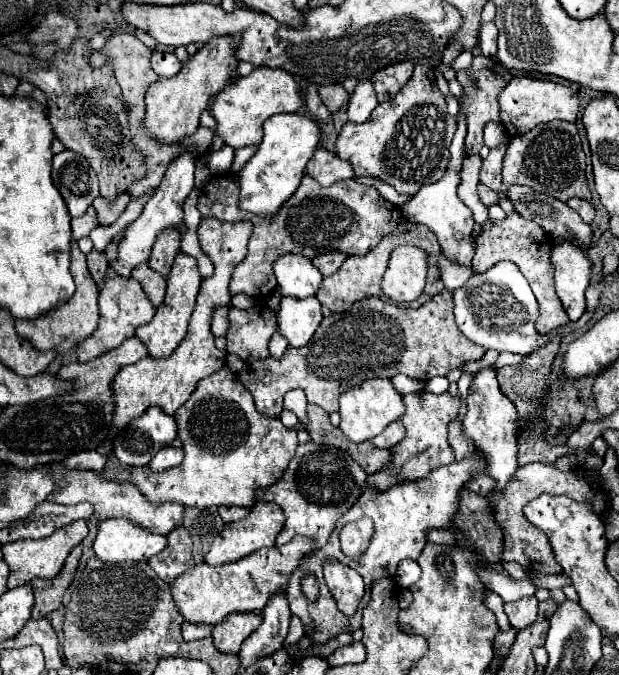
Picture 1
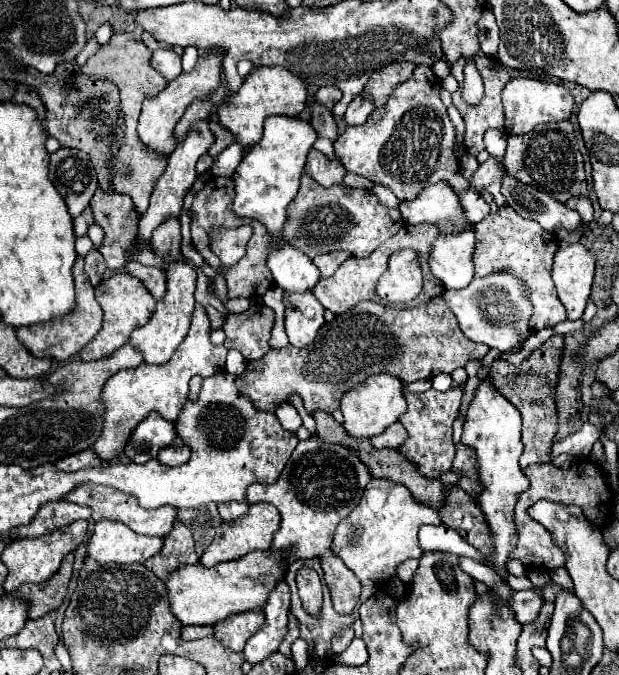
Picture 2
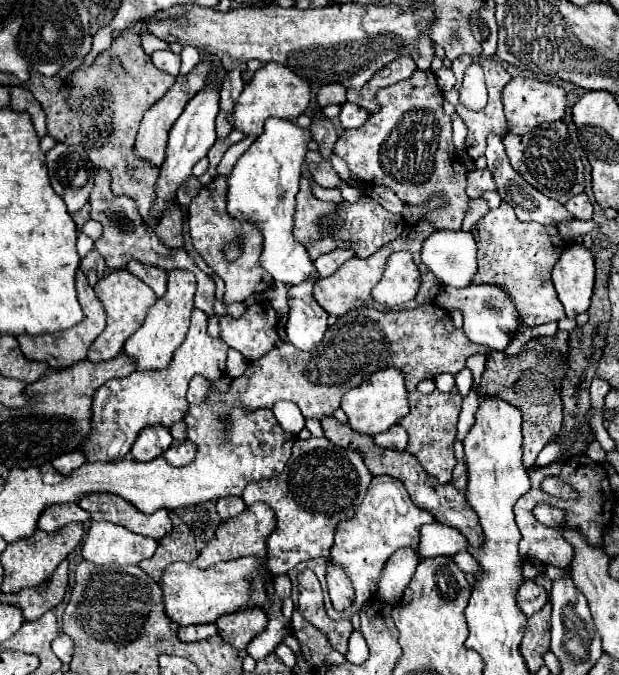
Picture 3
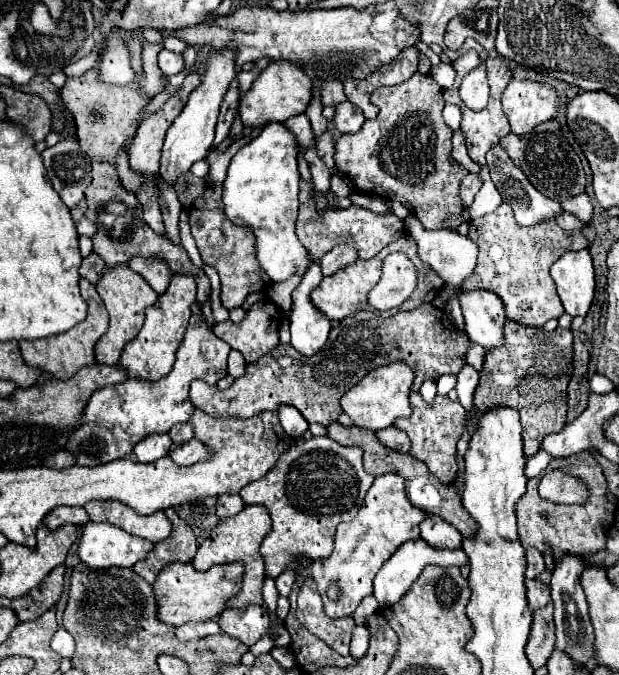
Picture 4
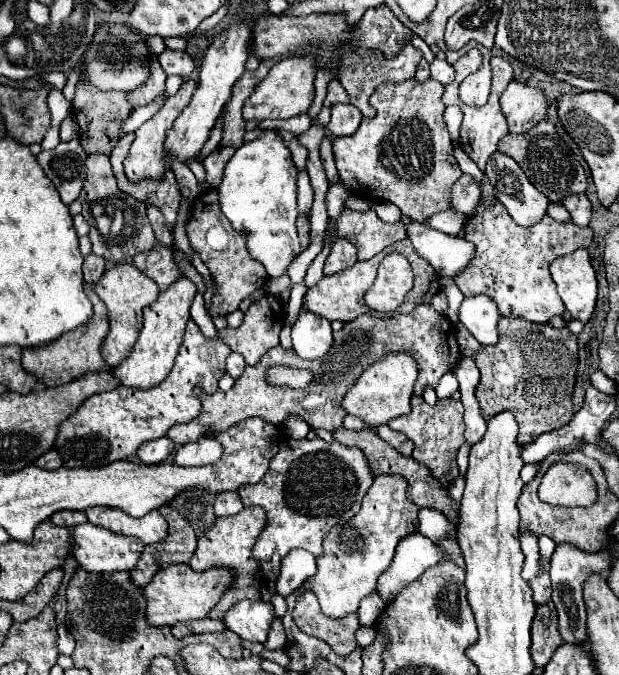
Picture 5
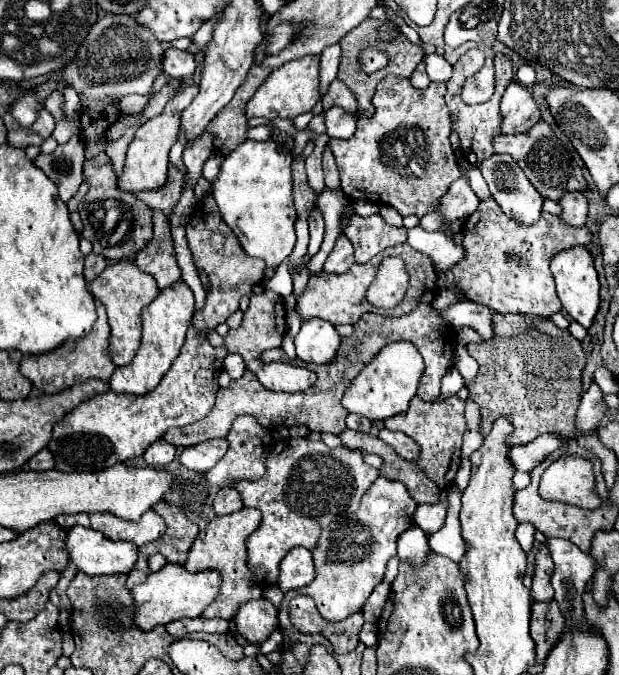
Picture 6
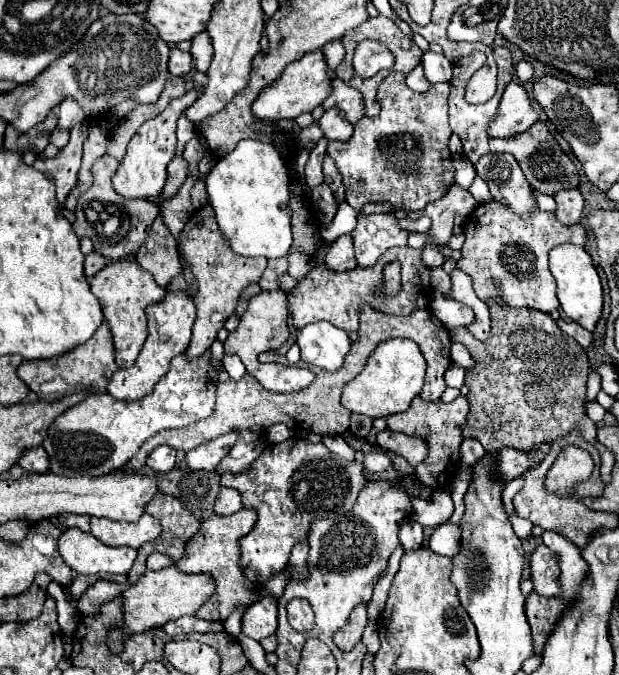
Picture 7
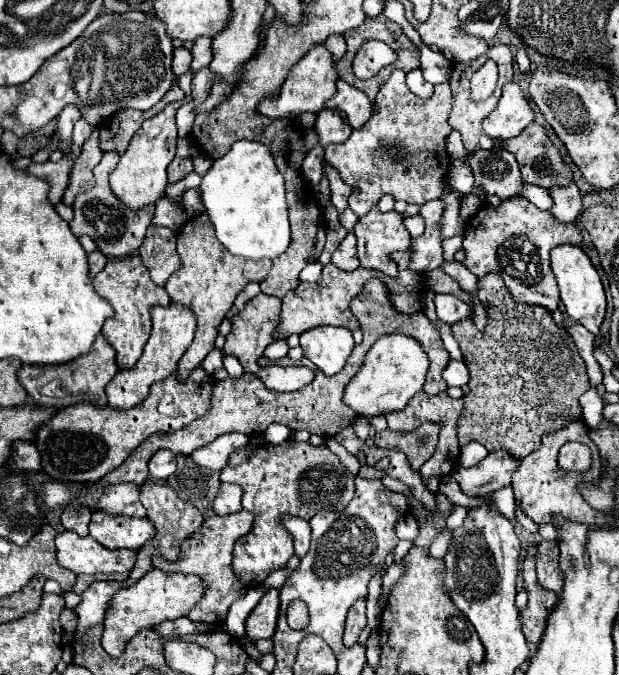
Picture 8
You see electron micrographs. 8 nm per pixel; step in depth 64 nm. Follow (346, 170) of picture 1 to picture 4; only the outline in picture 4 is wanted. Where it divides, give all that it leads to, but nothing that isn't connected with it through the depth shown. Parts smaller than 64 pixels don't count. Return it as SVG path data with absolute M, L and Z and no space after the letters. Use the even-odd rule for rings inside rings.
M308 148L304 158L308 160L308 166L310 166L310 172L312 172L312 182L314 182L314 188L320 192L320 194L326 194L326 190L330 188L330 172L328 168L324 166L324 162L318 158L316 154L316 148Z

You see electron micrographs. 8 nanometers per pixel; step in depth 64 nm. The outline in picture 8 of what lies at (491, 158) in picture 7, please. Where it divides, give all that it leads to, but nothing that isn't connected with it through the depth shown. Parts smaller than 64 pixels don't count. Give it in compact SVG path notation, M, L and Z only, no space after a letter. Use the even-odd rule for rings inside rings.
M452 132L446 142L446 150L450 160L462 160L470 166L476 186L486 196L500 196L502 200L518 196L522 188L520 168L516 158L502 148L492 150L480 150L480 152L468 152L460 140L460 132Z

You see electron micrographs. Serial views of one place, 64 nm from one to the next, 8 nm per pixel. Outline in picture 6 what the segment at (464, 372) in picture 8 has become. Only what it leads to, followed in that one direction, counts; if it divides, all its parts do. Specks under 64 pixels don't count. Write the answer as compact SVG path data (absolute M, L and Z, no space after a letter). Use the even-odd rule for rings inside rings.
M450 368L442 378L442 394L454 396L462 386L464 386L464 380L462 380L460 372L456 372L456 368Z

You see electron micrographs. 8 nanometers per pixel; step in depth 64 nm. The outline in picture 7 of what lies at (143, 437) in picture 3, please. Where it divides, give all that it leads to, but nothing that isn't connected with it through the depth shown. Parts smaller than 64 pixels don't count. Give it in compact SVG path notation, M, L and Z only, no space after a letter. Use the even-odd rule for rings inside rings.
M158 446L146 460L148 468L154 470L156 474L164 476L166 472L174 470L174 456L176 456L176 450L170 448L170 446Z

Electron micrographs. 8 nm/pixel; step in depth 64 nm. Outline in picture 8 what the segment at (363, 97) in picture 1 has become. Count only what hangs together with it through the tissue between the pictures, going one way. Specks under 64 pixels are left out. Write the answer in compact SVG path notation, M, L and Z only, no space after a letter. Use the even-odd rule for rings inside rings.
M324 108L324 110L316 116L314 132L318 134L320 146L328 146L328 144L340 144L340 142L348 140L352 128L350 128L348 122L344 120L344 114L342 114L342 112Z

